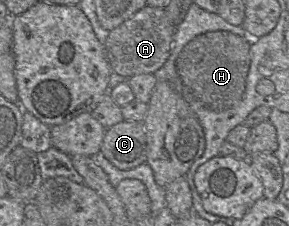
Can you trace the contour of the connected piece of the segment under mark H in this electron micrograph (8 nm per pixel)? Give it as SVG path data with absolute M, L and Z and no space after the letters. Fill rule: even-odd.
M224 30L209 31L189 41L175 60L175 83L158 81L148 102L143 120L147 143L146 163L151 167L156 183L165 188L179 177L186 177L191 165L202 155L205 148L203 129L188 102L200 102L211 110L233 107L243 96L250 66L250 47L254 38L240 36Z

